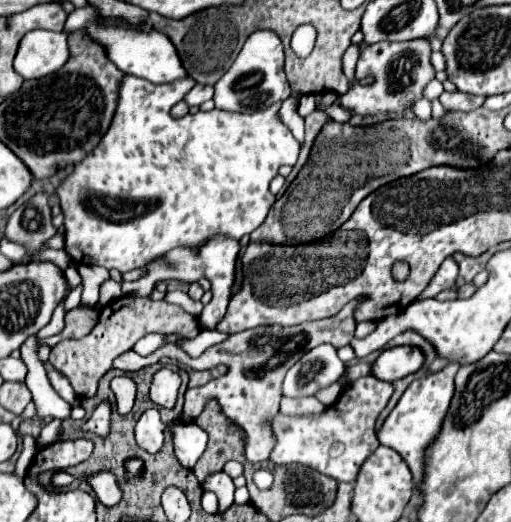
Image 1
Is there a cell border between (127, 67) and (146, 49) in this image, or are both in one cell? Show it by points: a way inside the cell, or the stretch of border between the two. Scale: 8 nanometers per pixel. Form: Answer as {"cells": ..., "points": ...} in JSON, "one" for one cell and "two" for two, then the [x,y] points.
{"cells":"one","points":[[125,63]]}

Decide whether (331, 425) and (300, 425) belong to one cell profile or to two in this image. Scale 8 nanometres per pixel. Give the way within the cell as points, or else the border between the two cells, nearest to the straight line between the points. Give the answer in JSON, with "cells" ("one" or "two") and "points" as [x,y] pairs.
{"cells":"one","points":[[315,427]]}

